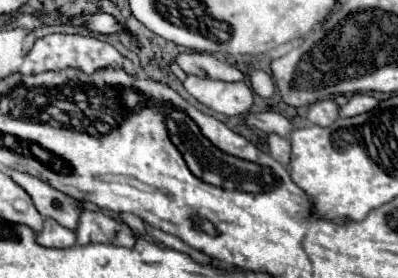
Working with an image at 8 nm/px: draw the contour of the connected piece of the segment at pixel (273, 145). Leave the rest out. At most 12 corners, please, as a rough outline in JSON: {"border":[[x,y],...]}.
{"border":[[268,134],[270,156],[282,166],[290,160],[290,142],[278,134]]}

